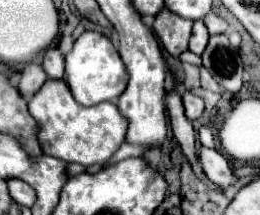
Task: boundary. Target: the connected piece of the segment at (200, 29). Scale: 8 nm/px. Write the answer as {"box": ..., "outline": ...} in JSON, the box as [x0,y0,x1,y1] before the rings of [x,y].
{"box":[189,20,209,56],"outline":[[[197,20],[195,26],[193,26],[191,40],[189,40],[189,50],[191,50],[193,54],[201,56],[203,50],[205,50],[205,46],[207,46],[207,40],[209,40],[209,32],[207,32],[207,28],[205,28],[205,24],[203,24],[201,20]]]}

